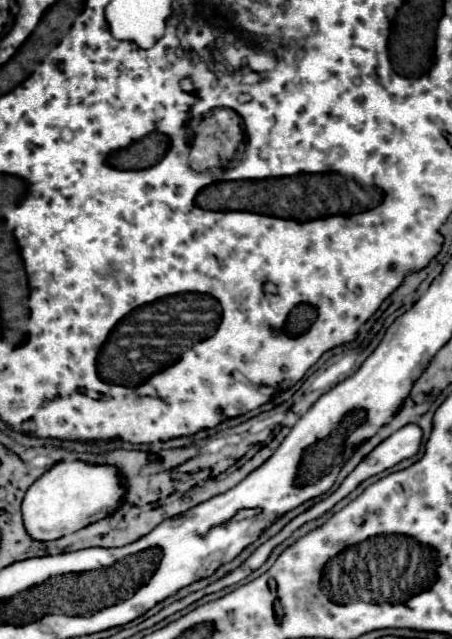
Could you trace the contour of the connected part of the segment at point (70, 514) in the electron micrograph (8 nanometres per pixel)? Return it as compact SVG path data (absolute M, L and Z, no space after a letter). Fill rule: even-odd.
M82 460L58 462L28 488L22 502L24 526L34 540L62 538L114 514L126 492L124 476L114 464L88 464Z

